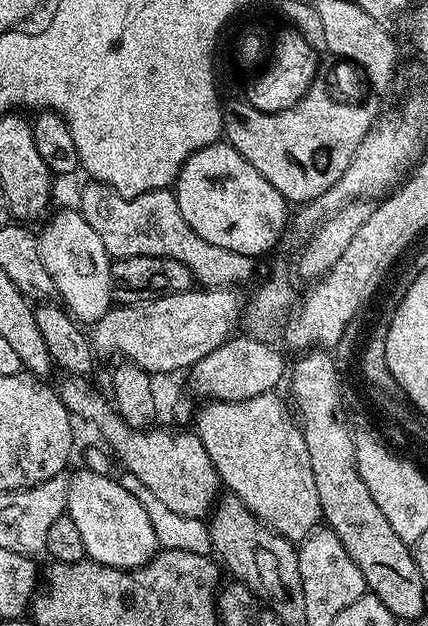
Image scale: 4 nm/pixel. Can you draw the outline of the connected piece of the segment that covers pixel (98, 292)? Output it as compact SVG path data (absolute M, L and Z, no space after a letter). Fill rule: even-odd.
M79 209L60 211L39 233L39 252L47 273L54 279L57 295L67 311L82 324L93 324L113 305L112 258L102 238Z

